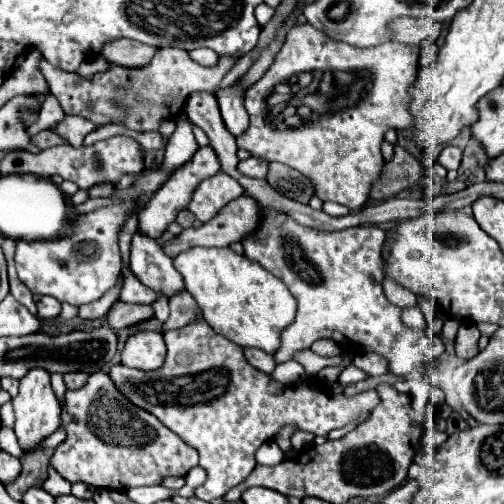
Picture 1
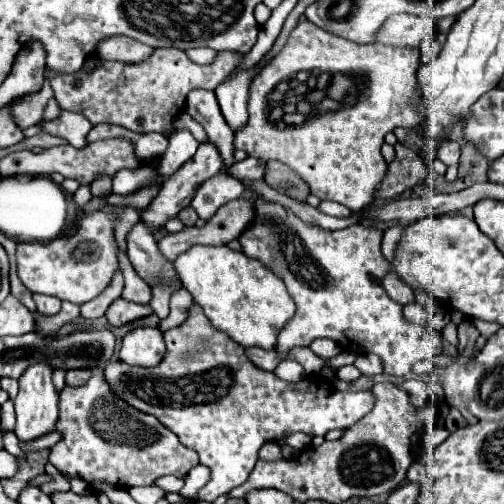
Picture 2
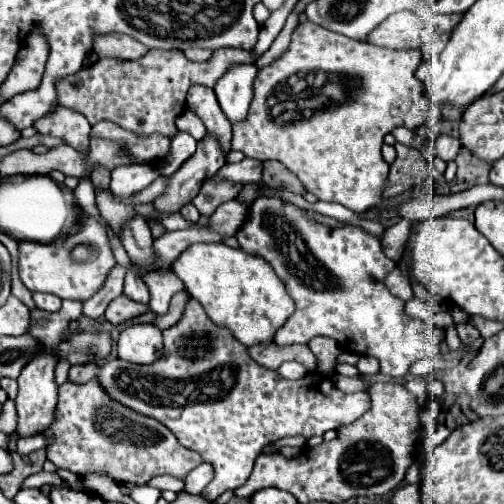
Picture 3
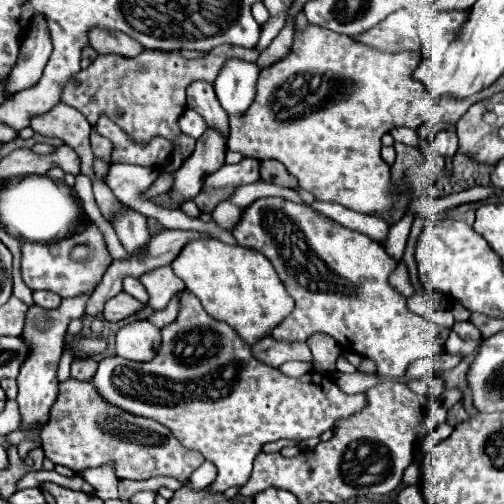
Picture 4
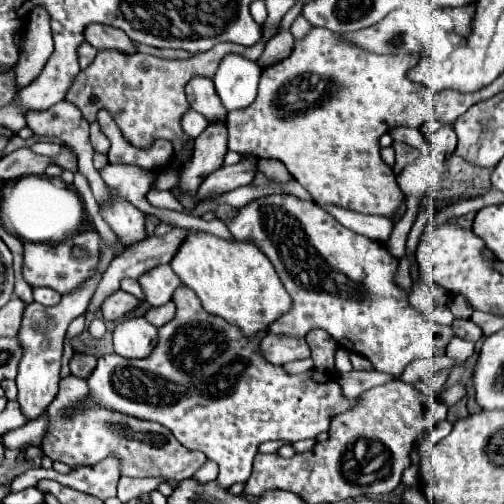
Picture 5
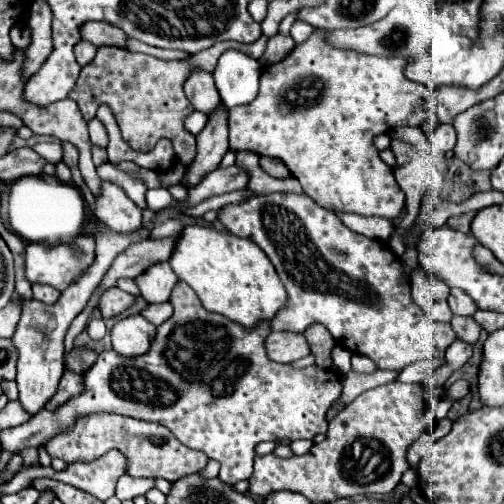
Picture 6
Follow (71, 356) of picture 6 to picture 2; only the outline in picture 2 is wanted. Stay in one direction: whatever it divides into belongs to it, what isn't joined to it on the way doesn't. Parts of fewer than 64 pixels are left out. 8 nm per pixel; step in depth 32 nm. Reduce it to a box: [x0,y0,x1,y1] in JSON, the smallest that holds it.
[66,368,92,386]

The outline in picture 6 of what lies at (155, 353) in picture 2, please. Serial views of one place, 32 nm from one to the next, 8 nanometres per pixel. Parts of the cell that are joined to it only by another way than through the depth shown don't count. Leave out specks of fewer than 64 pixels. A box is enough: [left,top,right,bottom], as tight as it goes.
[110,314,156,356]

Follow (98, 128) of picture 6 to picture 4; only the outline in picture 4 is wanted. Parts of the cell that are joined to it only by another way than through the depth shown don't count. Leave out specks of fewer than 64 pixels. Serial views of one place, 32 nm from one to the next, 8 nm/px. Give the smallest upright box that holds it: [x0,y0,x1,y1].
[90,126,112,164]

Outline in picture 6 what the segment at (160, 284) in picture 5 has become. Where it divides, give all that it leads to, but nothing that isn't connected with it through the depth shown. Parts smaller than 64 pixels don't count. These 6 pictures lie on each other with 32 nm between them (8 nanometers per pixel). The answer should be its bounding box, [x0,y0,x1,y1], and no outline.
[134,262,178,304]

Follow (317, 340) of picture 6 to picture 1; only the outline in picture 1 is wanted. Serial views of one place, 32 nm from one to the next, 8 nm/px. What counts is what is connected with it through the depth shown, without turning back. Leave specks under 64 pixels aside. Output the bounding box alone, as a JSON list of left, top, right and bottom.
[310,340,342,356]

